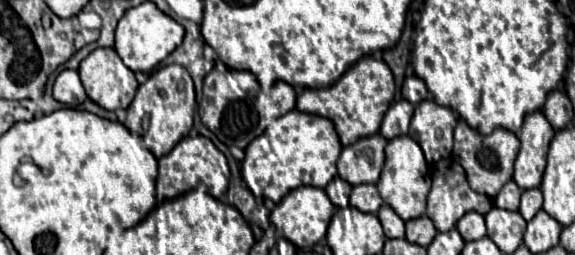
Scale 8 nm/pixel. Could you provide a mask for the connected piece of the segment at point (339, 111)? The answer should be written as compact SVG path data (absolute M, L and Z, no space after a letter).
M365 55L355 65L351 65L351 69L345 71L343 77L337 79L331 87L301 89L297 95L297 109L303 113L315 113L331 119L335 123L341 145L351 145L351 141L357 141L359 137L369 137L371 133L379 131L383 113L391 105L393 95L395 81L387 63L375 59L373 55Z

